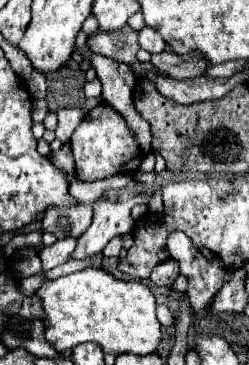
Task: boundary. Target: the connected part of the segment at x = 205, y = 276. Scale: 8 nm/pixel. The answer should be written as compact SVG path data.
M172 233L172 237L168 237L168 251L170 257L180 263L180 273L190 279L186 295L194 313L210 315L210 301L222 287L222 277L226 273L224 267L218 259L208 261L198 249L194 249L184 233Z

